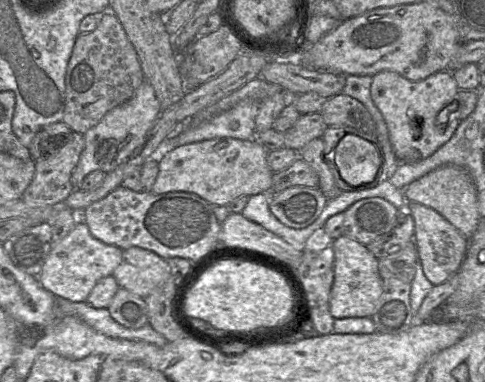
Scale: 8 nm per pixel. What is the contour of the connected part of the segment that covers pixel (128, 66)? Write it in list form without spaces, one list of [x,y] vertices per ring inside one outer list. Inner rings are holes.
[[[103,12],[97,28],[76,38],[65,75],[65,104],[62,122],[72,132],[86,133],[107,112],[129,100],[144,80],[134,47],[110,12]]]

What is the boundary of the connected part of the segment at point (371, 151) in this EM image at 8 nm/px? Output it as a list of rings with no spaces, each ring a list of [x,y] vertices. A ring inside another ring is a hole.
[[[346,134],[335,148],[335,163],[341,178],[347,184],[359,187],[375,180],[381,156],[370,141]]]

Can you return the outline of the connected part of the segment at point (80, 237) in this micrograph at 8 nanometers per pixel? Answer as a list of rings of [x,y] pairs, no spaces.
[[[78,222],[67,236],[52,244],[37,278],[42,287],[55,297],[85,302],[95,284],[101,278],[113,274],[122,261],[122,252],[121,248],[95,238],[85,222]]]

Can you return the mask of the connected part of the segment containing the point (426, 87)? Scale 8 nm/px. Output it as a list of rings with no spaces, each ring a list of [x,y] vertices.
[[[392,71],[373,76],[371,98],[384,118],[393,152],[400,164],[422,161],[450,140],[461,122],[459,112],[448,110],[445,124],[439,115],[444,107],[456,100],[459,90],[451,71],[440,71],[419,81],[410,81]]]

